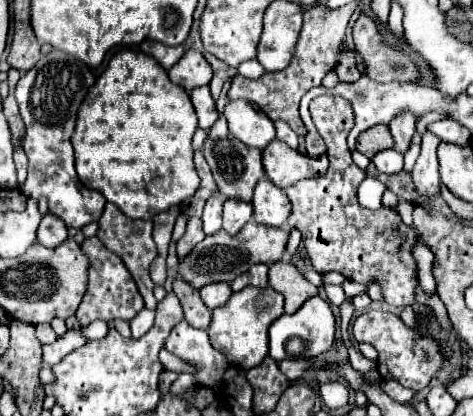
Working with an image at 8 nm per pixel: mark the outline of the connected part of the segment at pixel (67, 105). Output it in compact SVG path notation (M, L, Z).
M52 49L16 85L16 101L26 125L26 139L22 147L30 161L28 179L20 187L20 191L32 199L46 197L50 213L60 217L68 227L76 229L86 223L98 221L106 205L106 199L98 191L86 189L76 177L74 151L70 145L78 107L94 81L96 79L88 65L64 51Z

